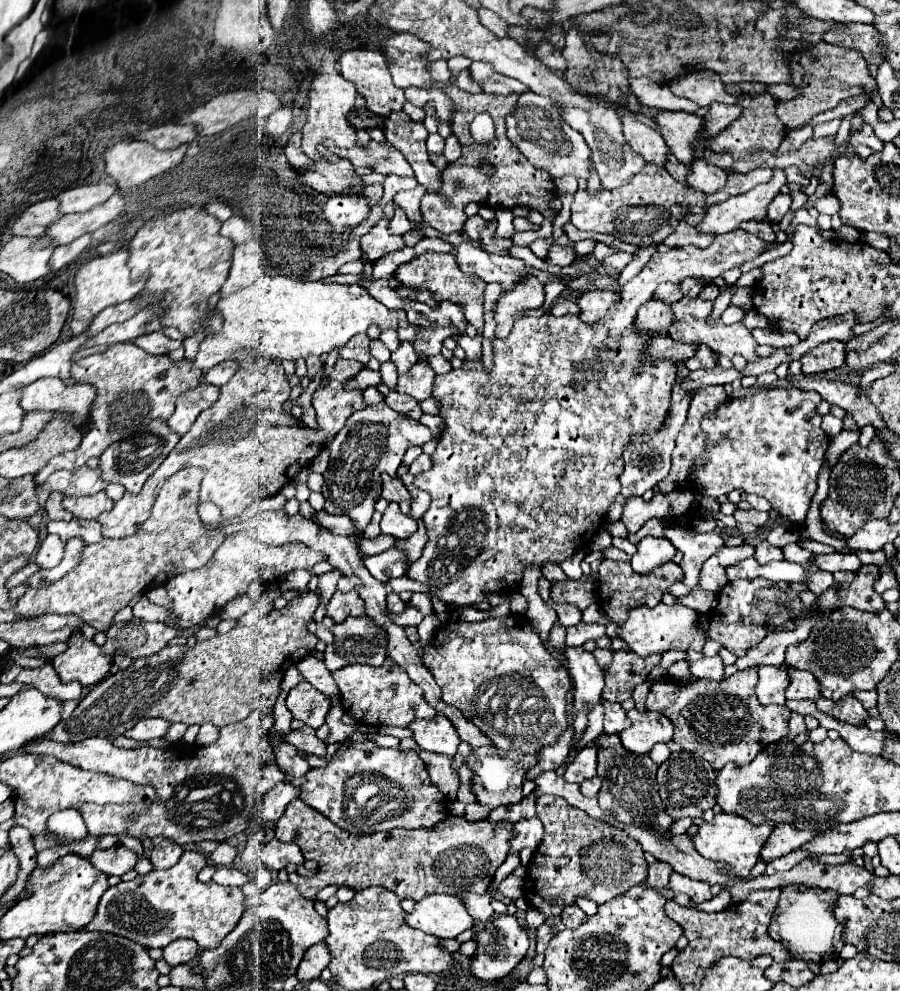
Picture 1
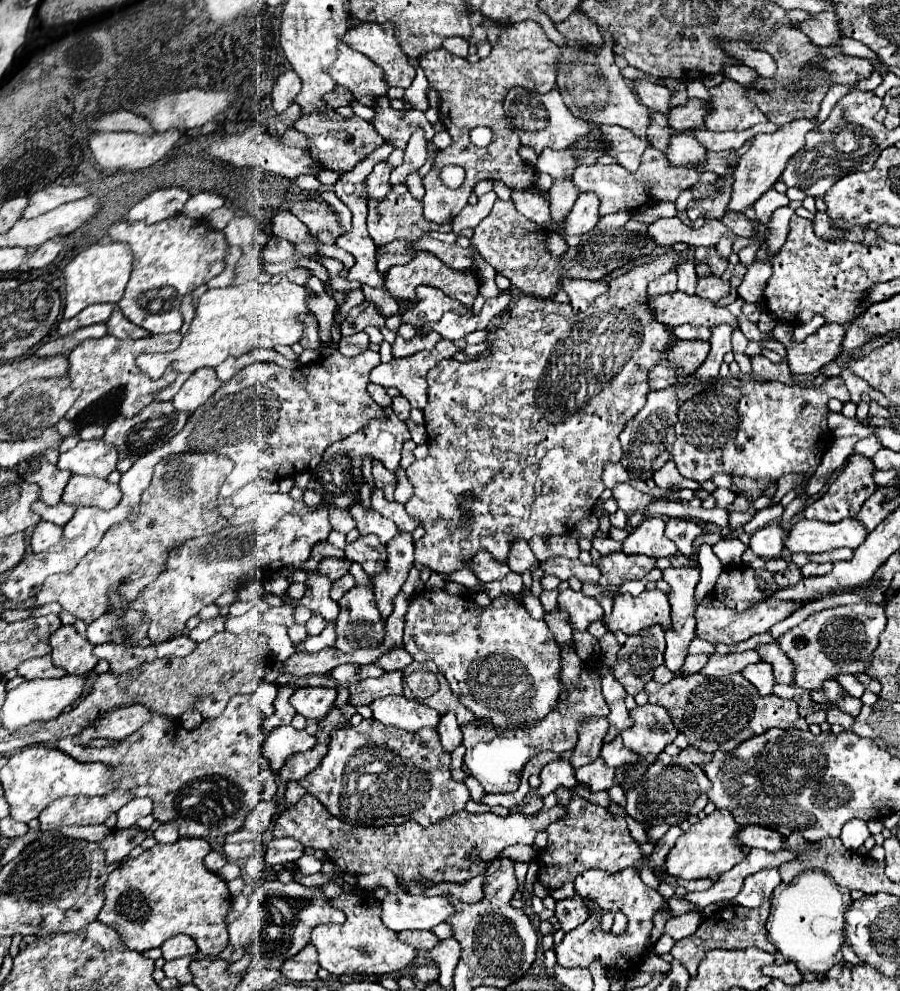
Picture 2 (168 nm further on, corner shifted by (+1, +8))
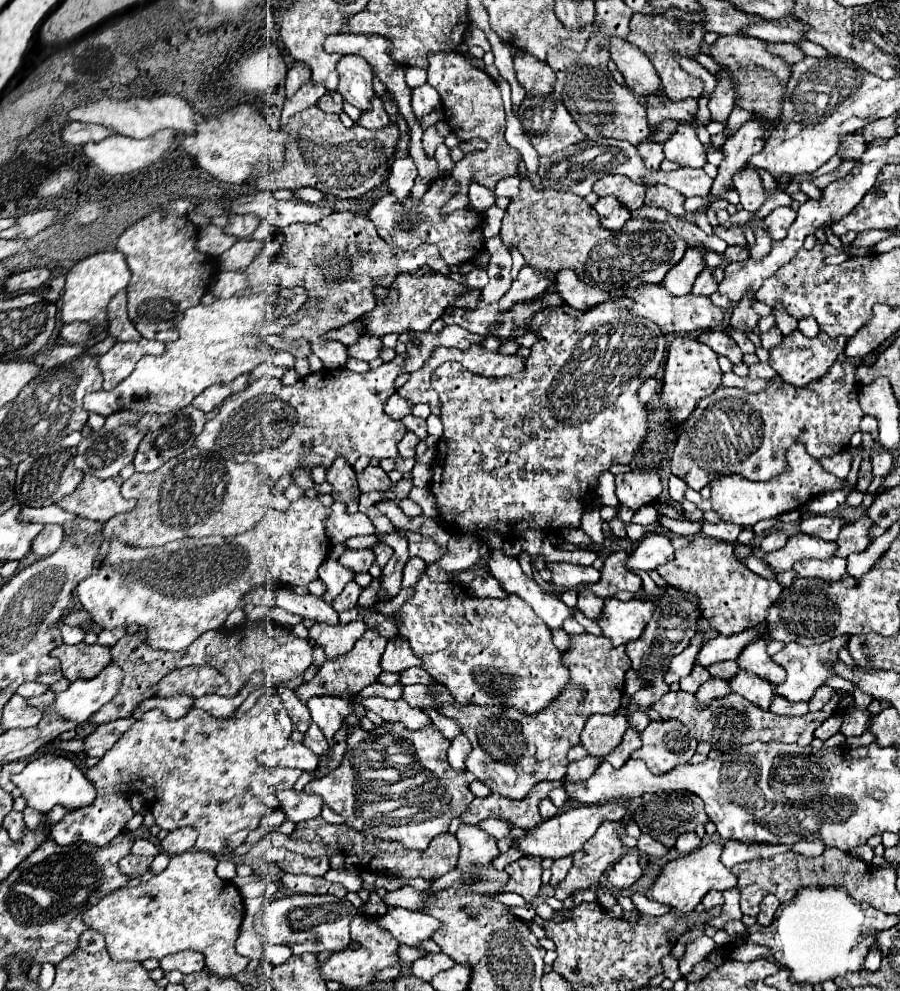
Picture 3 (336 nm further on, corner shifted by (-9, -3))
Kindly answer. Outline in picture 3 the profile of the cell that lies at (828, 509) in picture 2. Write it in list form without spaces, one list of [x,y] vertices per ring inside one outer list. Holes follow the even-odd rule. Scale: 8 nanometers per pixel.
[[[818,515],[818,517],[804,517],[800,521],[800,531],[806,535],[820,537],[824,541],[836,541],[838,531],[846,525],[844,519],[840,517],[828,517],[828,515]]]

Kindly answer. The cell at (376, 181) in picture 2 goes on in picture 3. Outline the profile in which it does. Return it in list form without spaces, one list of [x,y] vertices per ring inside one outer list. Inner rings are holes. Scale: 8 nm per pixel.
[[[404,157],[404,159],[396,159],[392,165],[392,175],[388,179],[388,187],[390,193],[396,195],[398,199],[404,199],[410,195],[410,189],[414,185],[418,171],[416,165],[412,161],[412,157]]]

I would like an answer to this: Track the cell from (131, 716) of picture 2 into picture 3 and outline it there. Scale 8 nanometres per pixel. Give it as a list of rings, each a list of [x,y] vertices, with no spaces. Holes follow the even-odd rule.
[[[130,717],[130,719],[116,719],[112,723],[96,727],[94,733],[84,739],[84,753],[88,757],[98,757],[100,759],[102,753],[108,751],[132,725],[134,725],[134,719]]]

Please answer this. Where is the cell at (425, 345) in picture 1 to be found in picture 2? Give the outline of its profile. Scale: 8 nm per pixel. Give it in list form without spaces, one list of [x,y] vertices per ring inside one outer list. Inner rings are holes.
[[[418,286],[416,290],[416,302],[408,306],[402,314],[402,322],[412,324],[416,328],[426,326],[428,322],[436,322],[442,318],[444,312],[468,312],[460,302],[454,302],[442,290],[432,286]]]

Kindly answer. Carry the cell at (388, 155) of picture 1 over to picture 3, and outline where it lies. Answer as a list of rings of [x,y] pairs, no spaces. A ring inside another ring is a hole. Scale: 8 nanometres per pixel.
[[[386,91],[382,105],[392,117],[392,127],[376,131],[364,129],[360,125],[346,129],[338,115],[324,113],[316,105],[292,115],[290,121],[282,125],[282,129],[288,133],[288,141],[284,145],[284,165],[280,169],[264,169],[260,175],[254,175],[250,183],[258,191],[268,193],[276,189],[300,189],[308,185],[322,193],[330,193],[336,199],[362,197],[390,177],[390,159],[396,151],[396,141],[400,139],[400,129],[394,127],[400,111],[392,93]]]

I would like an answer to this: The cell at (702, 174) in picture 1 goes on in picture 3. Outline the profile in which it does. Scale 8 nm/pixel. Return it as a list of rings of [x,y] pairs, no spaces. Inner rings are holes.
[[[678,123],[678,129],[664,143],[666,159],[680,163],[682,167],[700,169],[706,165],[706,149],[698,141],[698,135],[690,123]]]

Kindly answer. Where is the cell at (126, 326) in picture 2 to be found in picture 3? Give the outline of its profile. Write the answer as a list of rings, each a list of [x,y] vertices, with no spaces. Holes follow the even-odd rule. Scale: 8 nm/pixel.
[[[126,293],[116,295],[108,303],[108,331],[110,331],[110,335],[116,337],[118,341],[132,341],[132,339],[138,341],[140,333],[136,331],[136,327],[128,319],[126,305],[124,303],[116,303],[116,301],[126,301]]]

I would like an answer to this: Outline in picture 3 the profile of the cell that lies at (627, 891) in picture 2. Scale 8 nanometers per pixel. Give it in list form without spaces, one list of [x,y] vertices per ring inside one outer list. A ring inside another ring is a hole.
[[[624,853],[624,857],[608,871],[606,879],[614,887],[630,887],[642,877],[642,867],[638,863],[638,853]]]

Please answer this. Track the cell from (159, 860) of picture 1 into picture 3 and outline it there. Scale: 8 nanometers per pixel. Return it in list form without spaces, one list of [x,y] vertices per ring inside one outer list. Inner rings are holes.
[[[180,827],[170,831],[160,845],[168,855],[180,855],[184,851],[190,851],[194,847],[194,841],[196,841],[196,829]]]

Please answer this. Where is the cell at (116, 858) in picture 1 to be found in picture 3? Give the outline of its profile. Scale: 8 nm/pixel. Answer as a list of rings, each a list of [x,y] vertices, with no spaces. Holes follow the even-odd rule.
[[[126,855],[126,857],[122,857],[122,859],[120,859],[120,865],[118,865],[118,869],[120,869],[120,873],[124,873],[126,877],[130,877],[130,879],[136,879],[136,877],[140,877],[140,875],[144,875],[144,873],[148,871],[150,863],[152,863],[152,857]]]

